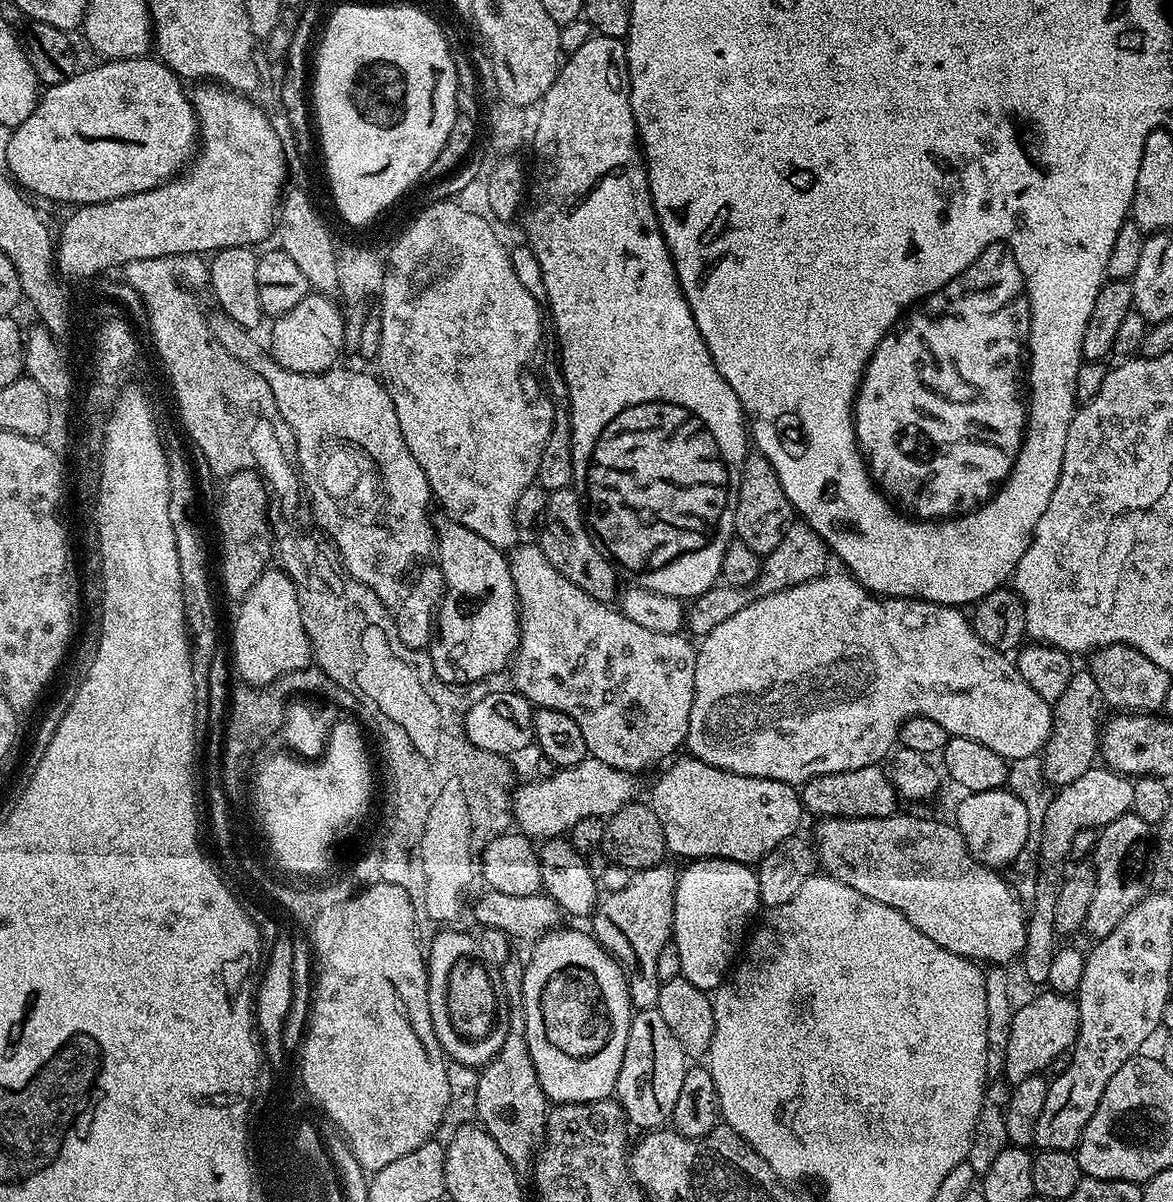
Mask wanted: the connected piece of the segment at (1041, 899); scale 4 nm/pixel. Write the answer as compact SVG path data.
M1094 766L1082 774L1082 778L1074 778L1074 782L1063 785L1053 795L1050 806L1044 812L1044 818L1038 828L1038 864L1042 869L1042 879L1037 883L1034 903L1026 919L1026 946L1022 953L1024 960L1024 976L1032 984L1047 985L1050 978L1050 966L1054 963L1054 954L1058 947L1058 933L1054 926L1054 906L1056 890L1060 886L1062 871L1060 863L1069 859L1072 843L1077 834L1087 828L1099 830L1104 825L1114 822L1114 818L1122 818L1134 806L1134 780L1121 772L1107 766Z

